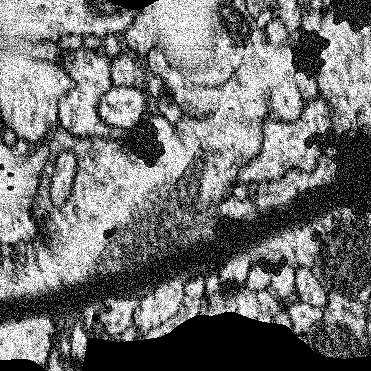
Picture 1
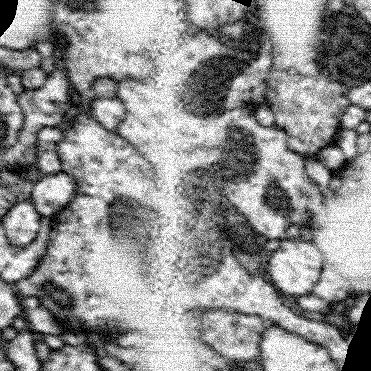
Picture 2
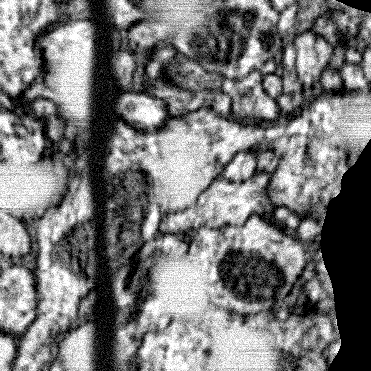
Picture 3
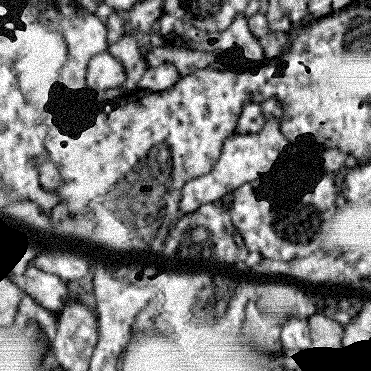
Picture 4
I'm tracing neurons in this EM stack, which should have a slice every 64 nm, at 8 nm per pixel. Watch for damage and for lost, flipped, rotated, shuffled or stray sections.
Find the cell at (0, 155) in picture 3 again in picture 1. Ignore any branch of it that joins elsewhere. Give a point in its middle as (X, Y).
(10, 224)

